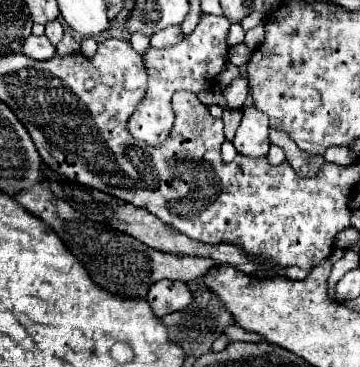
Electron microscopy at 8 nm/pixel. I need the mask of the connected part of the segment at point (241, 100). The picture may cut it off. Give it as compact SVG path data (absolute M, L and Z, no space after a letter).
M245 75L233 79L233 83L223 91L231 109L241 109L245 105L247 93L249 93L249 79Z

